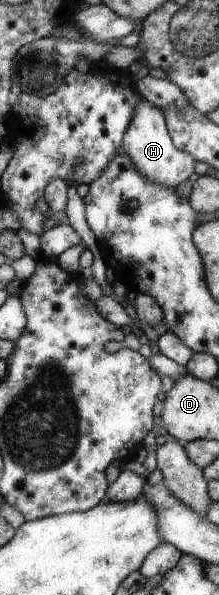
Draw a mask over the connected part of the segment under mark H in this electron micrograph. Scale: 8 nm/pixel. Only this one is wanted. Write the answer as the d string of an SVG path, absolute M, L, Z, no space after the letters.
M147 101L136 106L131 126L128 126L121 146L124 152L131 157L132 164L140 170L142 176L148 176L148 180L160 186L166 186L166 188L176 188L180 182L192 176L194 166L196 166L195 157L175 144L170 129L167 127L163 110Z

